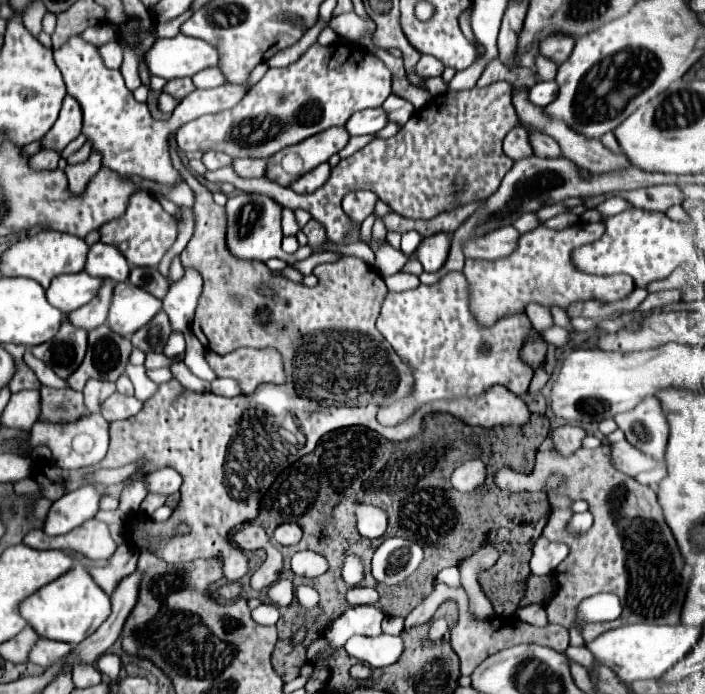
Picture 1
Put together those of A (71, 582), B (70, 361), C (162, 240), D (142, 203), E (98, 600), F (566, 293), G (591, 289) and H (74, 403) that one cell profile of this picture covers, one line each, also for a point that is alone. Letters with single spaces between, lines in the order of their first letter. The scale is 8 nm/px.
A E
B
C D
F G
H

